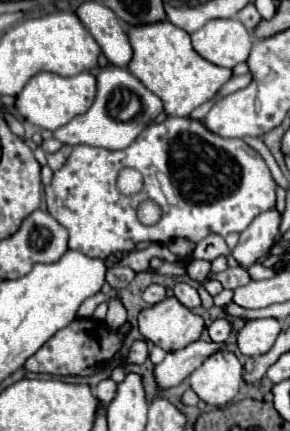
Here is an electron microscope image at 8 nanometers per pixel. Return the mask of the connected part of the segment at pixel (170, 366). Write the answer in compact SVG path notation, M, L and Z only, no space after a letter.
M194 340L186 348L168 352L166 358L154 368L154 376L158 380L158 388L178 386L186 376L190 376L206 358L210 358L216 350L226 348L220 342L204 342Z

